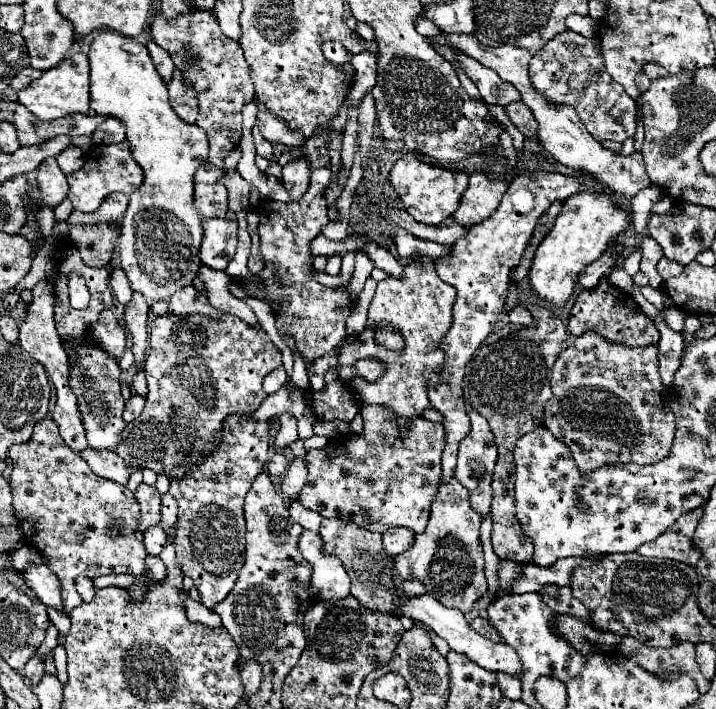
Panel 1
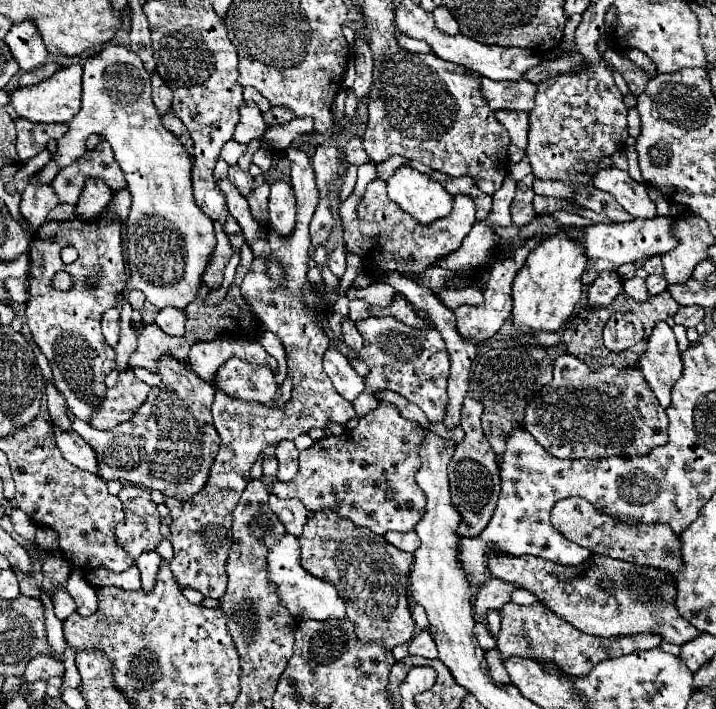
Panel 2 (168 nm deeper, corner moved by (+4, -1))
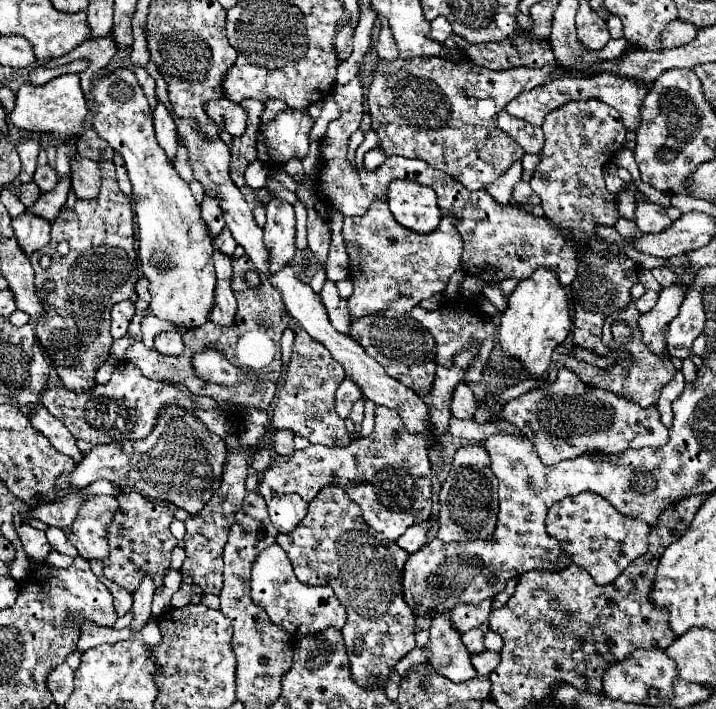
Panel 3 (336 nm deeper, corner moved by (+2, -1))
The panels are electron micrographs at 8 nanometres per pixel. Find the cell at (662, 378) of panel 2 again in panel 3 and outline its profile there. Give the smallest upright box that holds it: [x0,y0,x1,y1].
[657,370,685,428]

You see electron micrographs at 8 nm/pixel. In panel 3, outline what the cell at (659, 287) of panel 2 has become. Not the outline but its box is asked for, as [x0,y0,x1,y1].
[637,290,659,312]

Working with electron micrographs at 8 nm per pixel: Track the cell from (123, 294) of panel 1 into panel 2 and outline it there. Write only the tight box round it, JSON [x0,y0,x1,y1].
[105,298,137,386]

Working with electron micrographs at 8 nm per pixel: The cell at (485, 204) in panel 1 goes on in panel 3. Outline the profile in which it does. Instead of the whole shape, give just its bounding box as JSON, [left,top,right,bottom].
[343,200,463,318]

